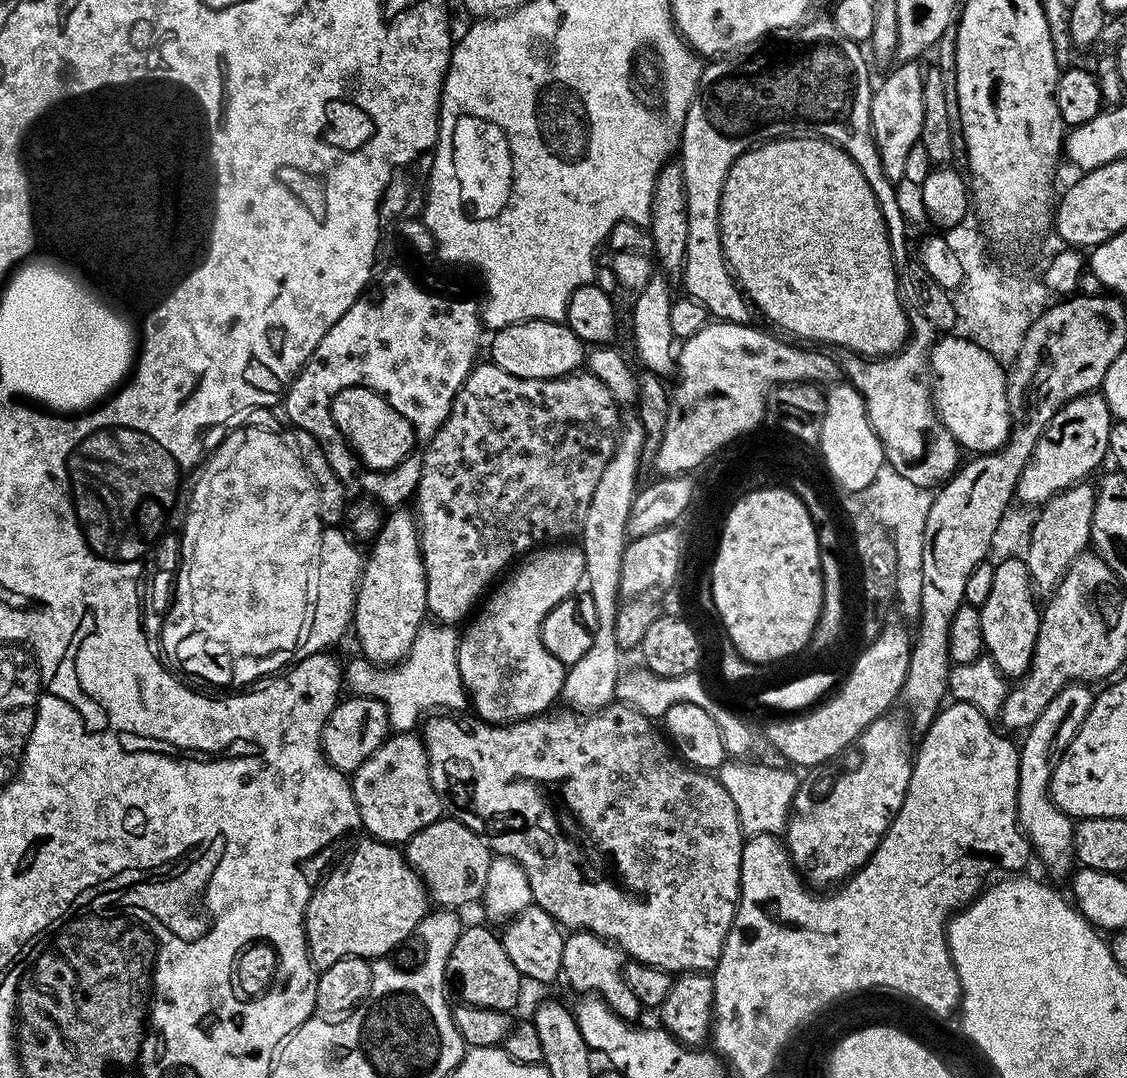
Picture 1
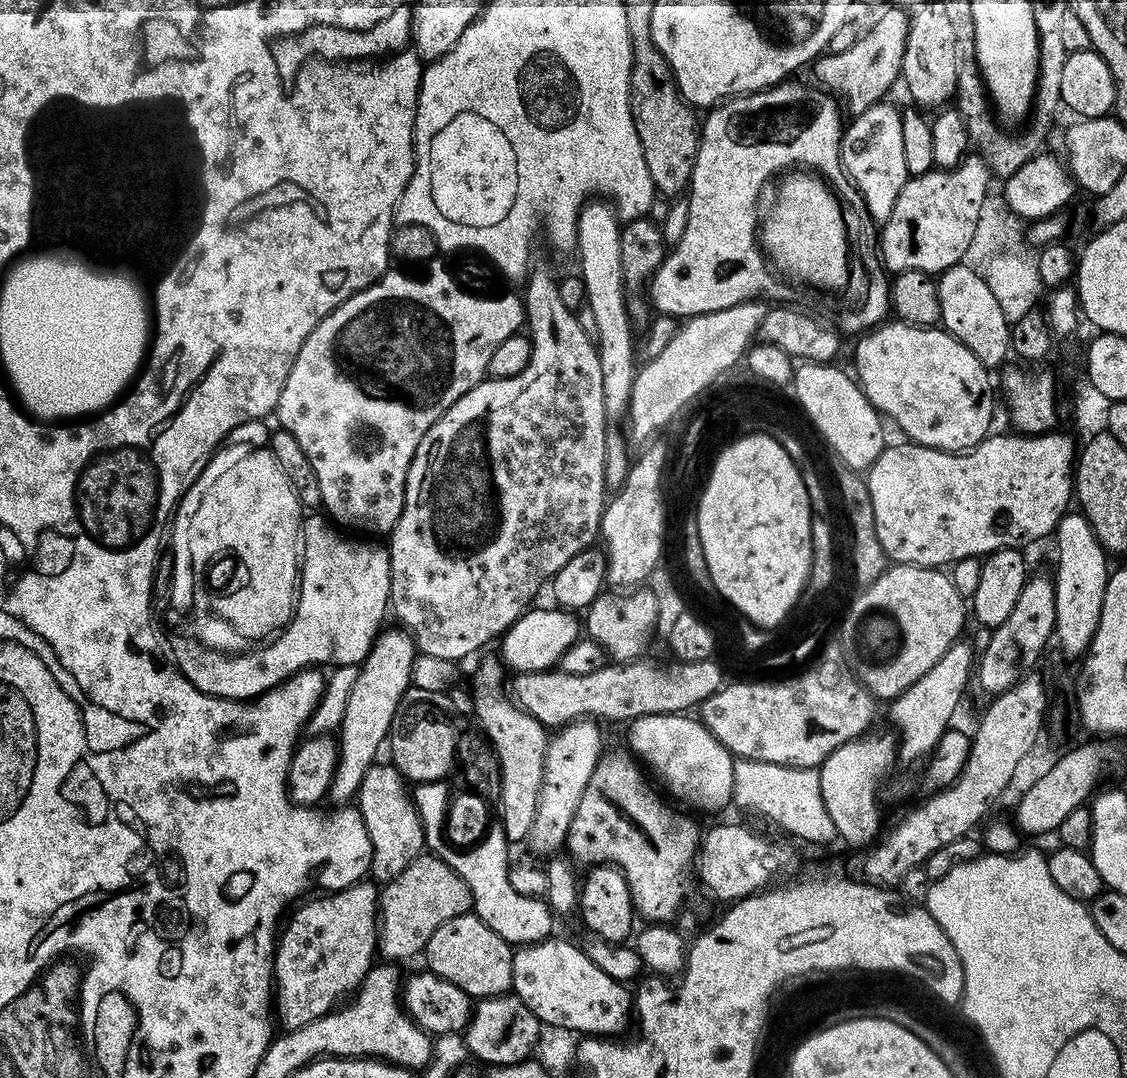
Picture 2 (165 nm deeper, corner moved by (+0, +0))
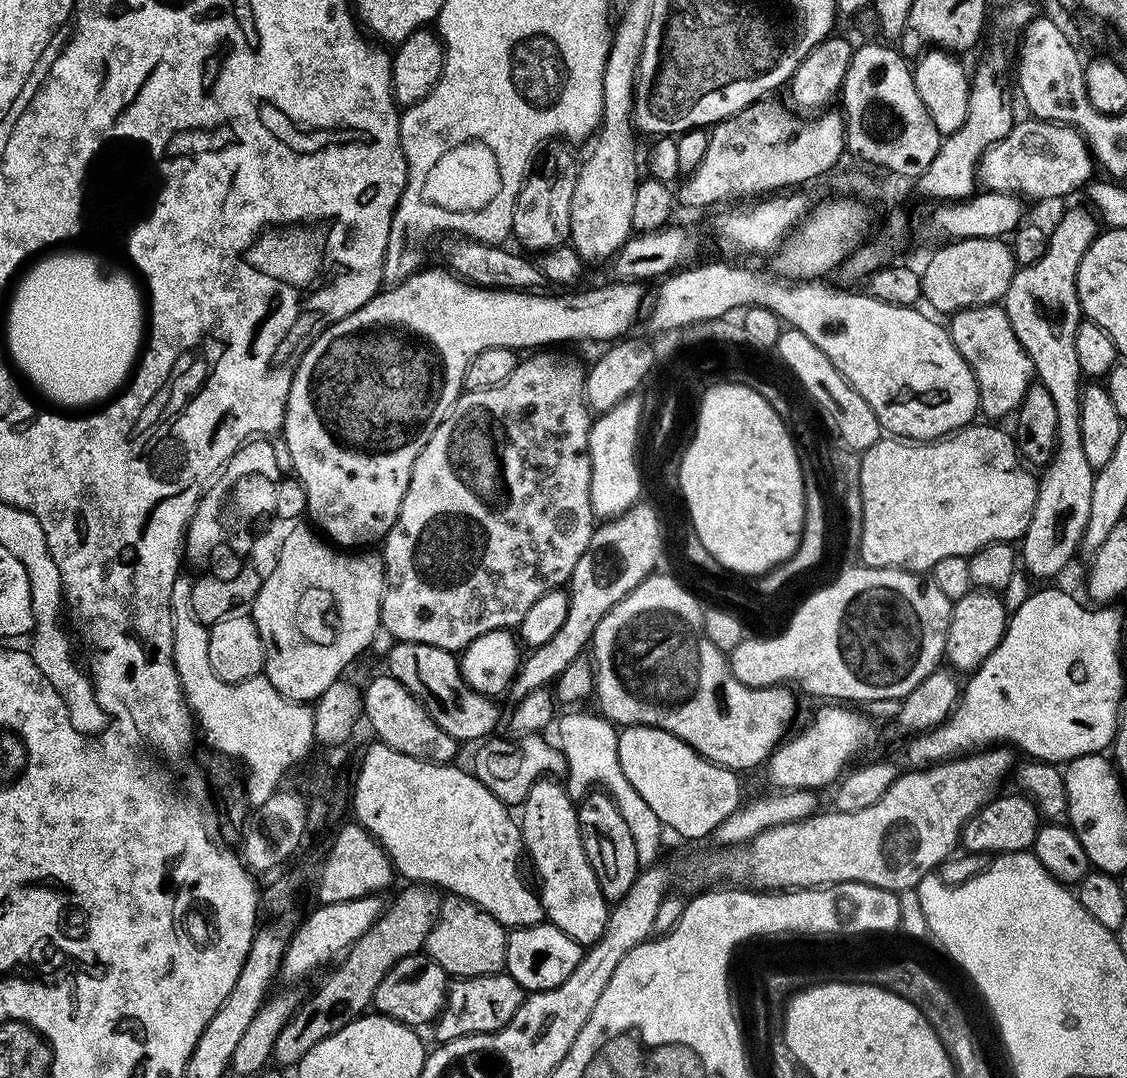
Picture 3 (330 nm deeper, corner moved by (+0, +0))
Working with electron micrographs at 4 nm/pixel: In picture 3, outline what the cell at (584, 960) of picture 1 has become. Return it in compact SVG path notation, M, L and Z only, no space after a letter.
M592 790L579 801L576 817L586 858L594 870L594 878L598 878L604 899L609 902L620 901L626 890L634 886L636 875L642 871L634 846L634 835L630 834L630 829L626 826L622 810L618 810L612 797L604 790Z

